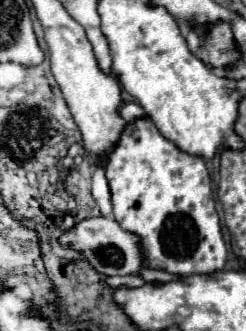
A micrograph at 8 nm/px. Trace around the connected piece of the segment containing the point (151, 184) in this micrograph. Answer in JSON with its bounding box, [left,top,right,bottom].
[106,118,226,276]

